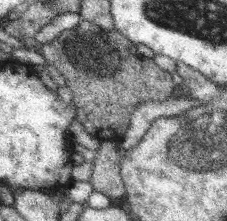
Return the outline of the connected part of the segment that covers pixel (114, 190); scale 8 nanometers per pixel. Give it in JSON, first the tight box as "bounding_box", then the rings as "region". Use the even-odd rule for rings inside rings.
{"bounding_box":[89,141,125,199],"region":[[[100,141],[92,161],[92,175],[89,183],[93,190],[102,192],[109,199],[124,198],[125,184],[120,174],[121,147],[116,141]]]}

